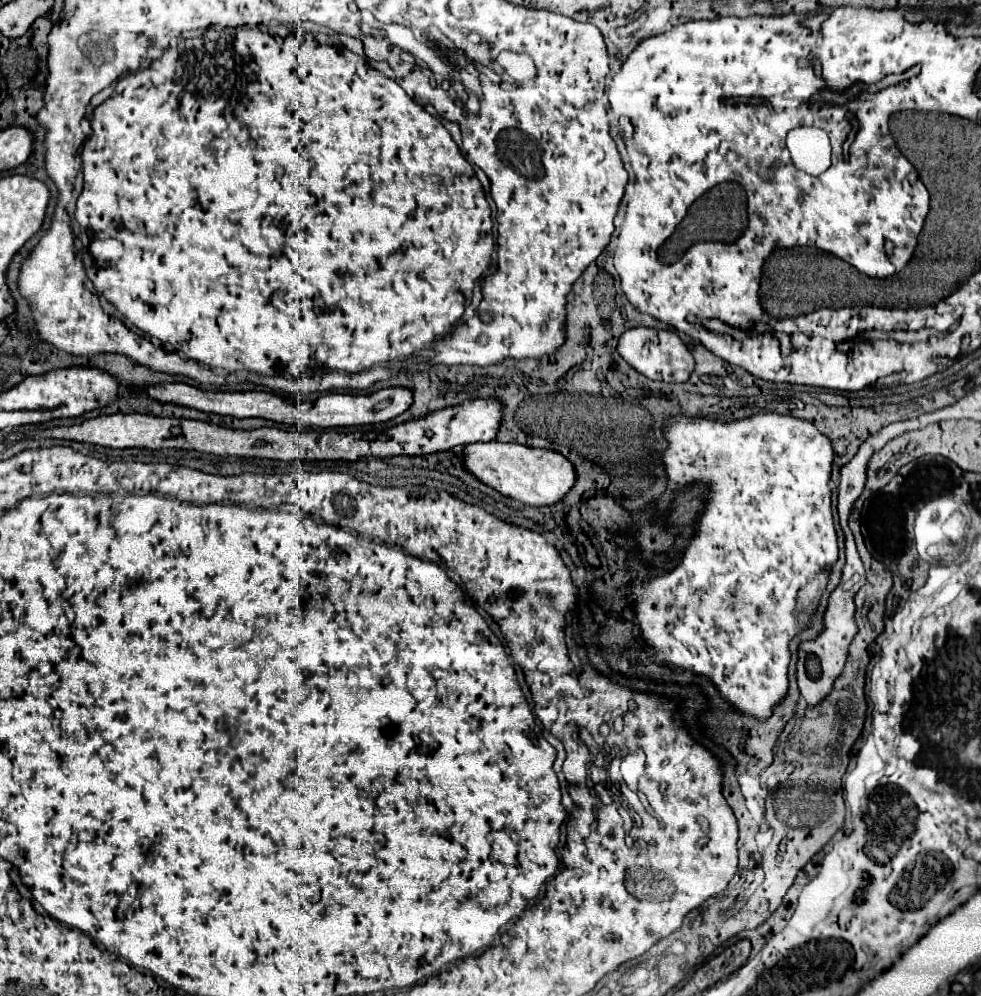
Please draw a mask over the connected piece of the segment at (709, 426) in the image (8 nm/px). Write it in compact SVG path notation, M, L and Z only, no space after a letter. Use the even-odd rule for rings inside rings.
M765 413L765 415L753 415L743 421L733 421L733 423L713 423L707 419L691 419L687 415L677 415L665 423L665 437L669 441L667 451L663 453L663 463L673 475L669 475L667 481L667 491L659 497L657 507L663 511L671 505L671 499L679 489L685 487L685 483L699 481L707 487L705 497L707 505L701 515L697 535L689 543L681 563L665 577L657 577L651 581L633 581L631 587L631 597L635 601L635 613L637 613L637 623L641 629L641 639L647 645L647 659L655 657L657 661L665 661L671 667L683 667L689 671L695 671L699 675L709 677L717 689L721 691L723 697L727 697L737 711L755 715L757 719L765 719L771 715L771 707L779 703L785 693L787 693L787 665L789 665L789 641L805 627L807 619L811 617L813 609L819 603L819 597L825 589L827 575L831 565L837 561L837 533L833 527L833 515L831 515L831 489L829 489L829 477L831 477L831 461L833 461L833 449L831 441L821 435L811 423L791 417L791 415L775 415L775 413Z

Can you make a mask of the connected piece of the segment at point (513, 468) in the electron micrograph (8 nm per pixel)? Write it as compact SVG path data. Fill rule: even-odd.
M471 443L465 447L465 469L477 479L525 505L555 505L567 497L577 481L577 471L567 457L553 449L537 449L519 443Z

